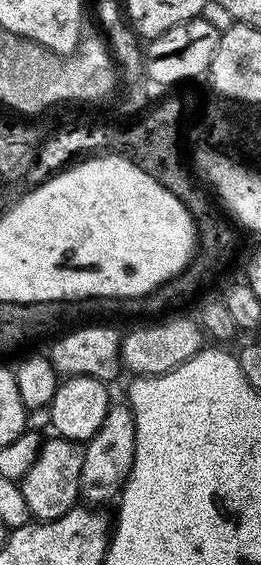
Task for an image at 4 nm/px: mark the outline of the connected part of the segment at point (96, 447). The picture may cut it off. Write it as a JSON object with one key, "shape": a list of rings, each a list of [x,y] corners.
{"shape":[[[113,403],[109,407],[106,418],[102,418],[102,426],[83,445],[84,461],[80,475],[80,496],[89,505],[104,506],[107,500],[115,501],[124,490],[124,483],[134,466],[134,446],[136,431],[134,430],[134,414],[127,403]]]}

